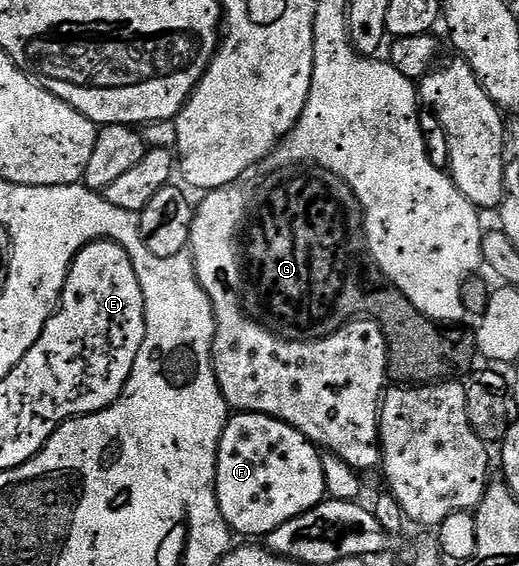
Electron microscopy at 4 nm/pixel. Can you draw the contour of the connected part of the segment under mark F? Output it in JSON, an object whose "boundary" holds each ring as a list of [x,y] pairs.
{"boundary":[[[242,412],[229,416],[218,447],[216,498],[233,534],[240,536],[241,533],[244,539],[267,538],[268,533],[282,527],[282,523],[310,511],[325,500],[321,456],[321,450],[307,437],[302,436],[294,426],[276,417],[268,417],[264,413]]]}

